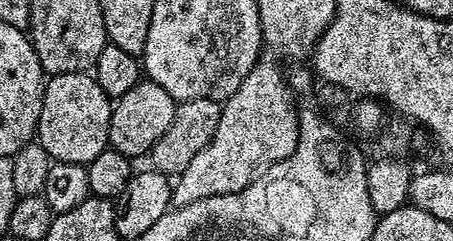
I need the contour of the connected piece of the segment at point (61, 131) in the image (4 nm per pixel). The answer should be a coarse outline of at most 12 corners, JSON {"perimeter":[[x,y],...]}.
{"perimeter":[[90,72],[43,86],[37,140],[52,162],[109,148],[112,98]]}

